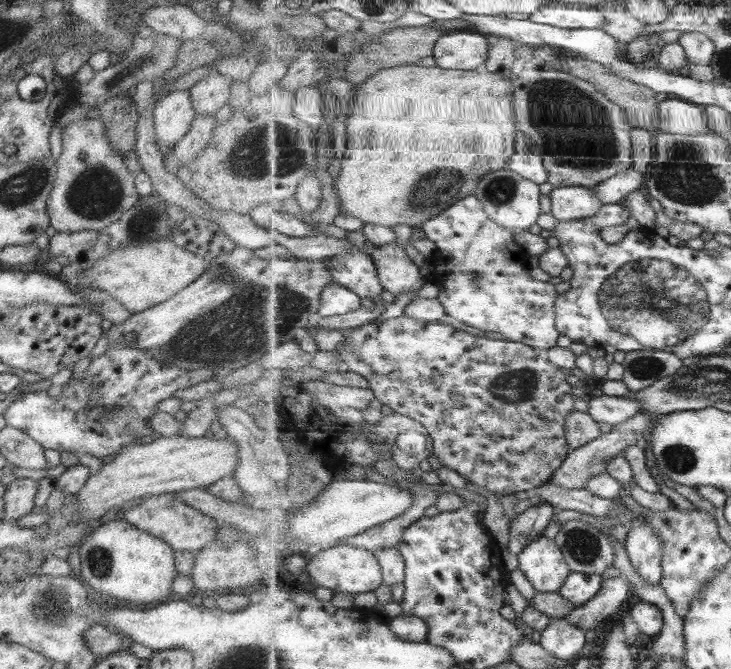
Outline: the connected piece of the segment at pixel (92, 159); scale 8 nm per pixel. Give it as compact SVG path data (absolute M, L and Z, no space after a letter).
M86 118L67 124L61 130L61 146L54 183L46 202L49 225L57 233L101 230L138 201L133 186L135 173L125 168L125 154L110 148L105 129L97 119Z

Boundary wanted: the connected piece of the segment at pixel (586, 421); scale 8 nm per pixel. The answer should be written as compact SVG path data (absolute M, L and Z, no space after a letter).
M575 410L567 418L566 437L571 450L581 448L602 435L601 426L589 412Z

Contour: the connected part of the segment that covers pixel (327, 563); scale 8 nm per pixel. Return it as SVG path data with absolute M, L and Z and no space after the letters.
M338 544L331 549L318 550L313 554L305 570L309 573L310 582L315 582L313 587L322 586L332 592L348 592L351 595L363 592L375 592L384 584L382 564L373 552L349 544Z

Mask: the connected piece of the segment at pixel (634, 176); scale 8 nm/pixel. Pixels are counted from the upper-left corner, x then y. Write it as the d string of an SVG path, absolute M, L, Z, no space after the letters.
M635 168L618 172L617 175L594 186L595 192L604 205L623 203L624 198L645 184L647 175Z

